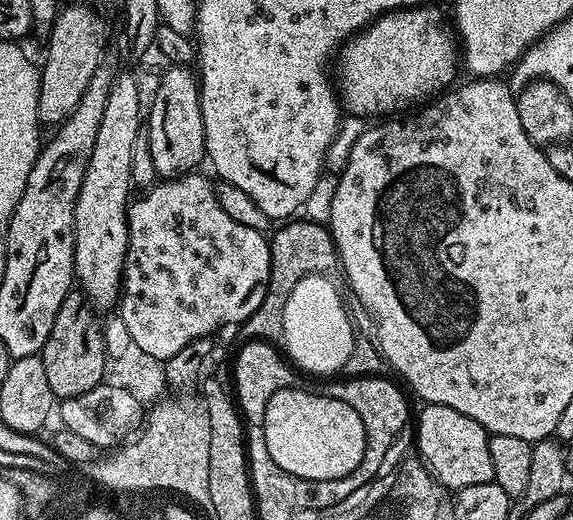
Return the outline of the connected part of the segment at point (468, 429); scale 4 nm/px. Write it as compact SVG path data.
M447 406L421 407L418 414L418 450L421 461L429 473L440 480L440 484L451 492L472 488L476 484L488 484L494 480L492 456L488 456L490 435L472 416L456 412L456 408Z

